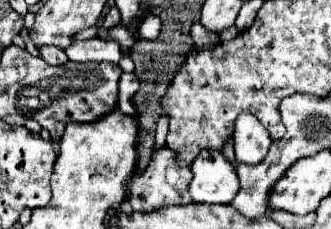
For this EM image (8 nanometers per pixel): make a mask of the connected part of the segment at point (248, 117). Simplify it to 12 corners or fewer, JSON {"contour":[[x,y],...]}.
{"contour":[[248,112],[234,122],[236,160],[258,164],[268,154],[268,130]]}

